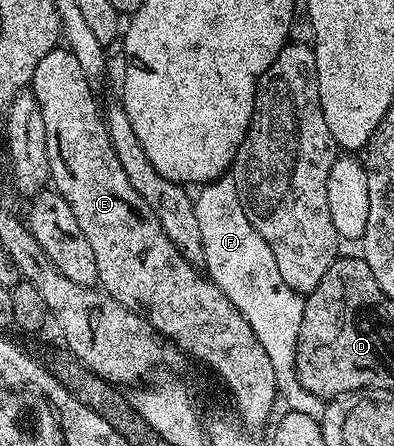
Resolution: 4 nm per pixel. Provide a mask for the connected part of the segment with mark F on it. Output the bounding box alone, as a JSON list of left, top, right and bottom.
[194,174,324,417]

